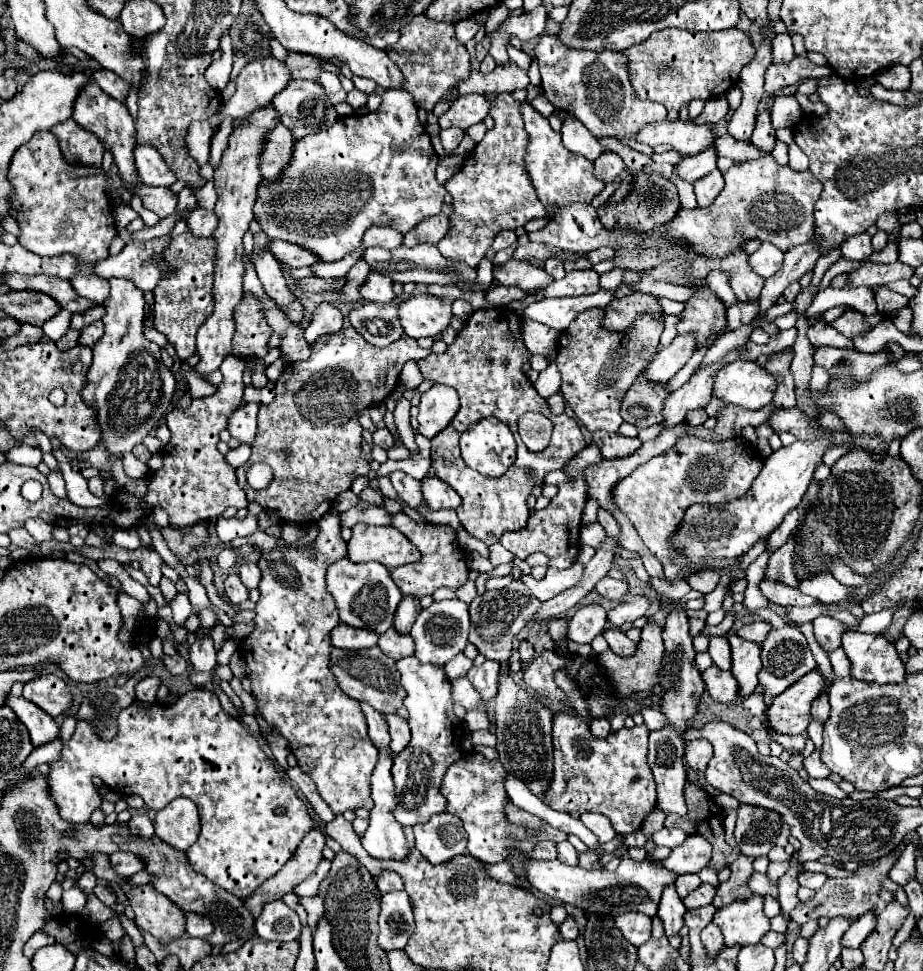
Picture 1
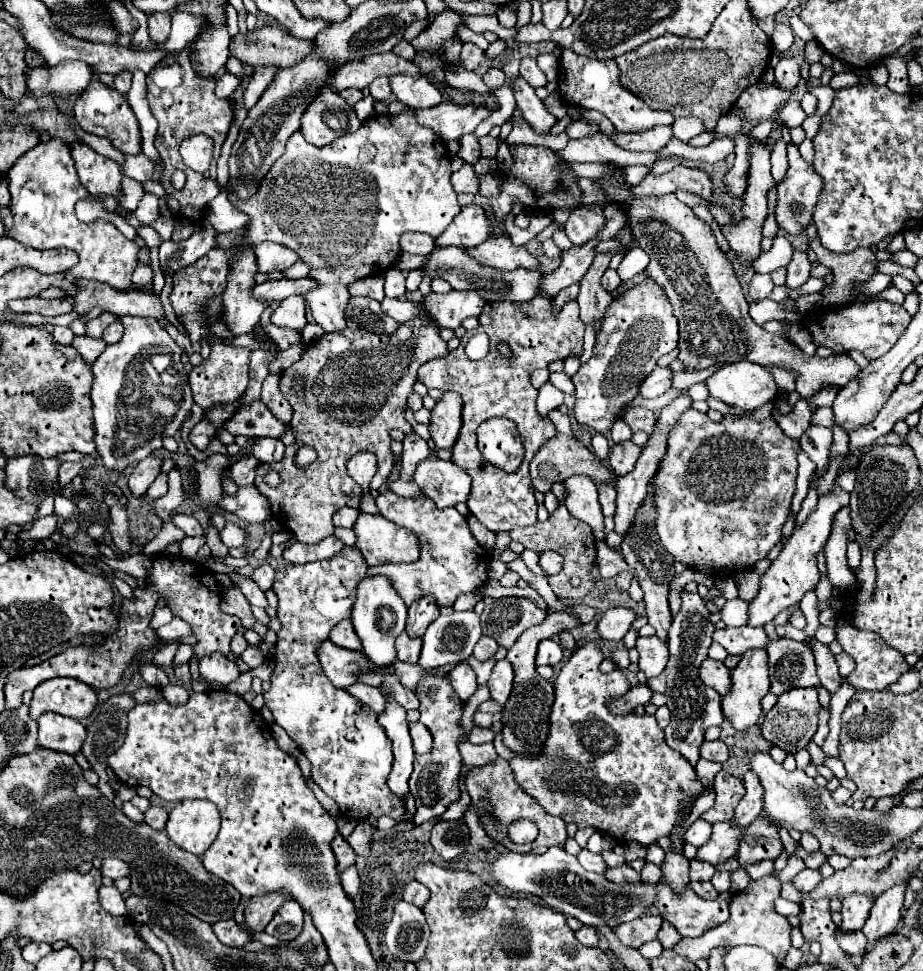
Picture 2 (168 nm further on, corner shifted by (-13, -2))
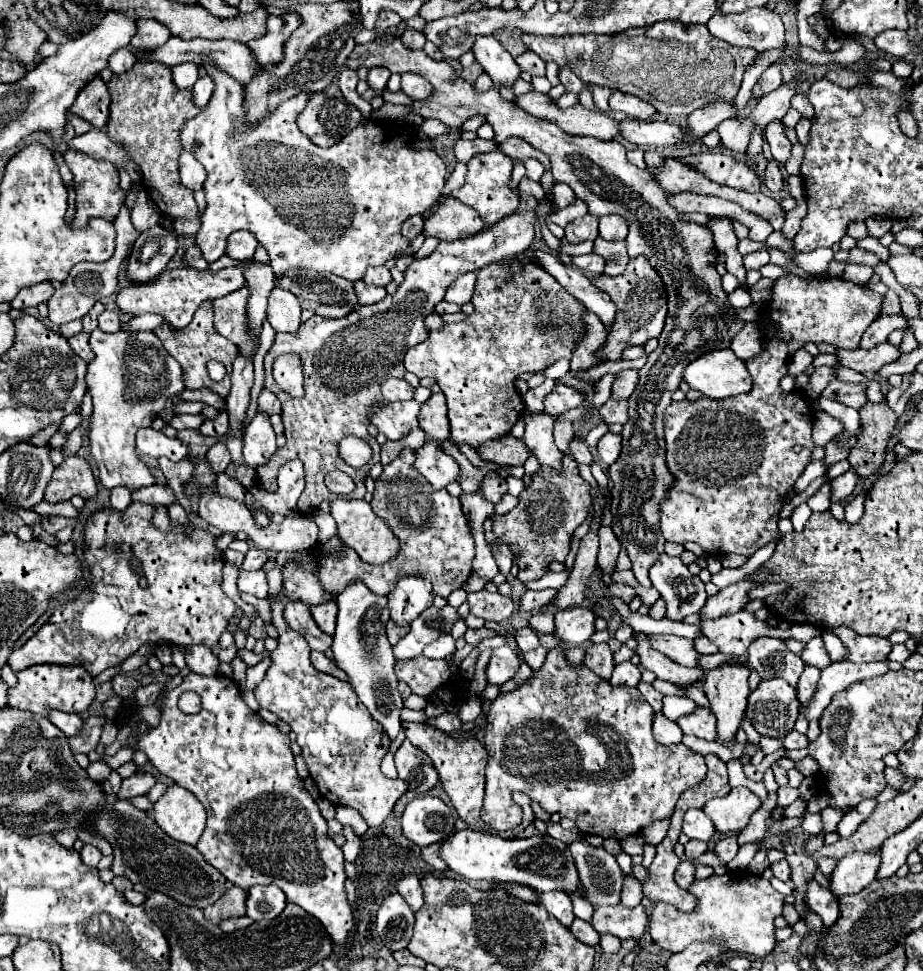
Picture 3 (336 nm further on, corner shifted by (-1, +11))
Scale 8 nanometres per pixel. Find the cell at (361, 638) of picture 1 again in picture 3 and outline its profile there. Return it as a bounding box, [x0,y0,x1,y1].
[312,603,338,635]

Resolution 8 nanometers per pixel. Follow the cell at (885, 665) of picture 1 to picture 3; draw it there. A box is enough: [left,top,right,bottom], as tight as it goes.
[830,627,892,663]

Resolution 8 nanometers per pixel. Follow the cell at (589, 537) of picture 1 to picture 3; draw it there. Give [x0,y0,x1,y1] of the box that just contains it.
[524,413,564,471]

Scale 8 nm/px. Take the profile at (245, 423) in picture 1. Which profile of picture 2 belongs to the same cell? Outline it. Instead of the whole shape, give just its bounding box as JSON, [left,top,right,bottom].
[252,438,286,464]

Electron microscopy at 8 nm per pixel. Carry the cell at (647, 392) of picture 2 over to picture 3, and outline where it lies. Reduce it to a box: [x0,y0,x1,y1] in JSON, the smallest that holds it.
[612,369,638,399]

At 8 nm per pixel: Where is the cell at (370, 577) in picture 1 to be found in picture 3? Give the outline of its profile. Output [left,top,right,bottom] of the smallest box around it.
[334,581,402,741]

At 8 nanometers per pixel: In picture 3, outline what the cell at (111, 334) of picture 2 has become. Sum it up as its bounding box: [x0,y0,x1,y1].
[98,309,120,333]

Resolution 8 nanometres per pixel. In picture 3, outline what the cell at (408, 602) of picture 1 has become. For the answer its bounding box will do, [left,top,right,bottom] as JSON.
[388,577,434,625]

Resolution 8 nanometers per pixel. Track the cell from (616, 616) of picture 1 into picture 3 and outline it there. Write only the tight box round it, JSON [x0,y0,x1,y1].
[554,607,596,643]

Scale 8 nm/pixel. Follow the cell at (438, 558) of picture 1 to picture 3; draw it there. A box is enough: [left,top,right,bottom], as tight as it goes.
[322,449,476,597]

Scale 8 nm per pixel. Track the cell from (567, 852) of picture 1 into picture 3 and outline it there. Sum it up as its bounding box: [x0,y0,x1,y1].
[568,841,622,905]

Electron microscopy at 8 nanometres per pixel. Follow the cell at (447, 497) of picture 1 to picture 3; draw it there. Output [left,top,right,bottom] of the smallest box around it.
[414,441,460,491]

